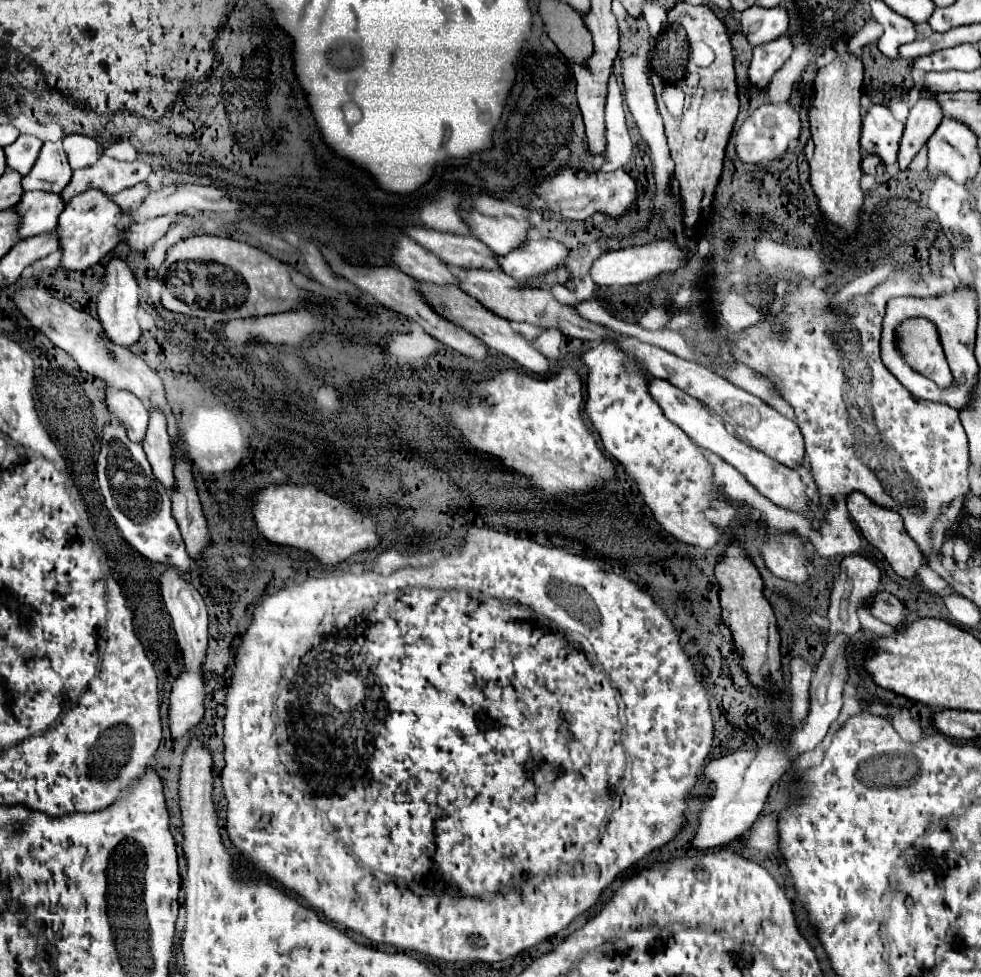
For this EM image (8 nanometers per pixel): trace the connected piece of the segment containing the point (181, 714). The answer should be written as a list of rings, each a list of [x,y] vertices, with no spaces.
[[[172,569],[164,571],[160,583],[162,583],[162,599],[172,617],[172,625],[176,631],[178,645],[182,649],[182,663],[184,663],[182,671],[176,675],[172,683],[170,703],[168,703],[168,727],[170,727],[172,739],[176,741],[184,737],[190,729],[200,725],[206,711],[204,709],[204,699],[206,699],[204,661],[206,661],[206,641],[208,641],[208,611],[196,587],[192,587],[192,583],[188,583],[182,575],[178,575],[178,571],[172,571]]]

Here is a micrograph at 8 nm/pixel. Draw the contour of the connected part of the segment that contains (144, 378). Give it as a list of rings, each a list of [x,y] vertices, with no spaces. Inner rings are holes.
[[[18,287],[12,293],[12,301],[16,305],[16,309],[38,329],[42,331],[54,345],[58,345],[60,349],[64,349],[80,367],[80,371],[98,377],[102,381],[106,381],[112,389],[126,389],[130,393],[134,393],[138,399],[146,401],[148,405],[160,409],[166,415],[168,421],[168,435],[170,439],[178,439],[178,423],[176,417],[166,401],[166,389],[162,379],[138,357],[134,355],[130,349],[122,349],[122,347],[108,347],[108,343],[100,343],[98,335],[100,335],[100,325],[98,319],[74,309],[70,303],[54,297],[50,293],[50,289],[46,287]],[[108,349],[114,351],[114,359],[110,357]]]

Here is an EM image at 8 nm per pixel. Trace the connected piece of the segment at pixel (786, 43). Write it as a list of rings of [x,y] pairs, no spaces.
[[[786,35],[766,43],[766,47],[754,47],[754,55],[748,67],[748,83],[756,91],[764,91],[772,75],[790,59],[792,43]]]

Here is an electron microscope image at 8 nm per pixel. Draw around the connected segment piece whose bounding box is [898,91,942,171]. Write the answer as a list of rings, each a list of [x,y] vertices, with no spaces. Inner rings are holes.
[[[922,91],[918,103],[912,107],[908,115],[908,123],[904,127],[904,135],[900,141],[900,151],[898,151],[900,171],[908,167],[908,163],[916,157],[916,153],[932,135],[932,131],[936,131],[940,121],[942,115],[940,115],[940,105],[936,103],[936,93]]]

